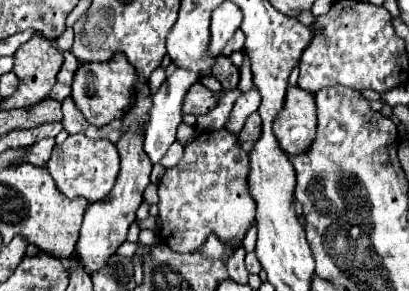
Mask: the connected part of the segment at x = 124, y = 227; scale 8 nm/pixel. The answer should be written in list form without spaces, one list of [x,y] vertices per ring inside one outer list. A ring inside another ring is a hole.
[[[138,77],[136,79],[134,105],[122,117],[122,135],[116,143],[116,149],[118,149],[118,155],[120,155],[120,173],[118,173],[116,185],[102,201],[96,201],[86,209],[80,239],[78,239],[76,251],[74,251],[74,255],[84,263],[84,267],[90,273],[100,269],[108,261],[108,255],[116,253],[118,245],[126,241],[128,227],[134,223],[136,211],[142,203],[142,193],[150,183],[152,161],[148,159],[148,155],[144,151],[144,135],[142,135],[146,123],[150,121],[150,107],[152,107],[152,91],[148,87],[148,81]]]

